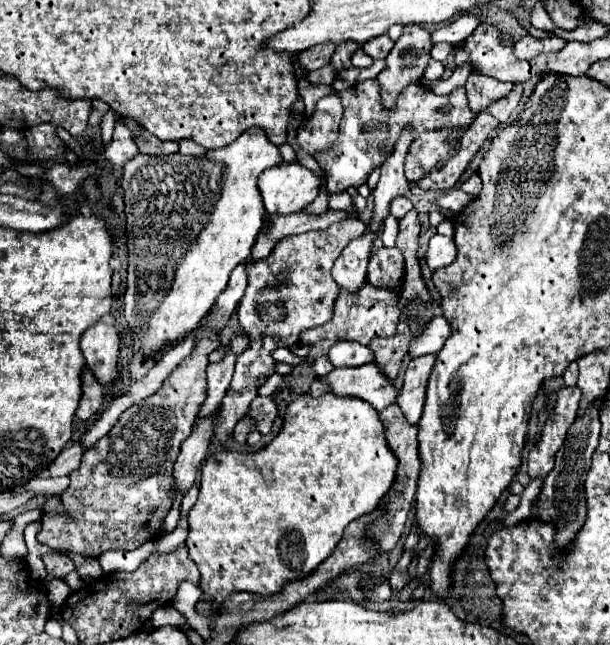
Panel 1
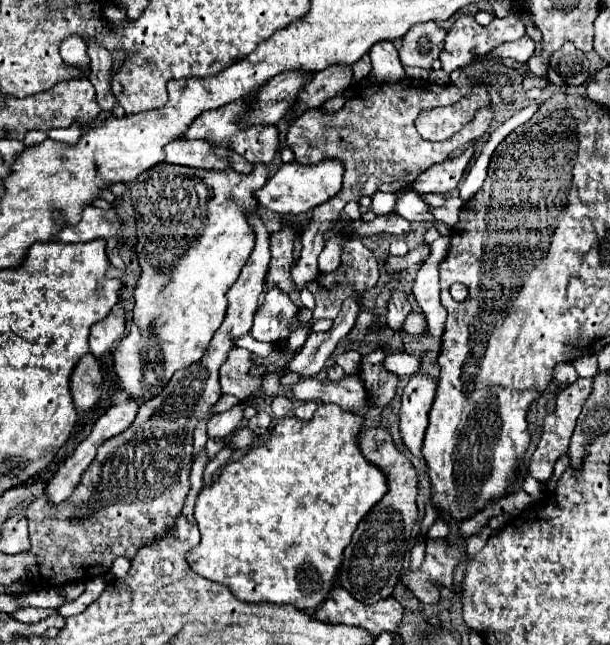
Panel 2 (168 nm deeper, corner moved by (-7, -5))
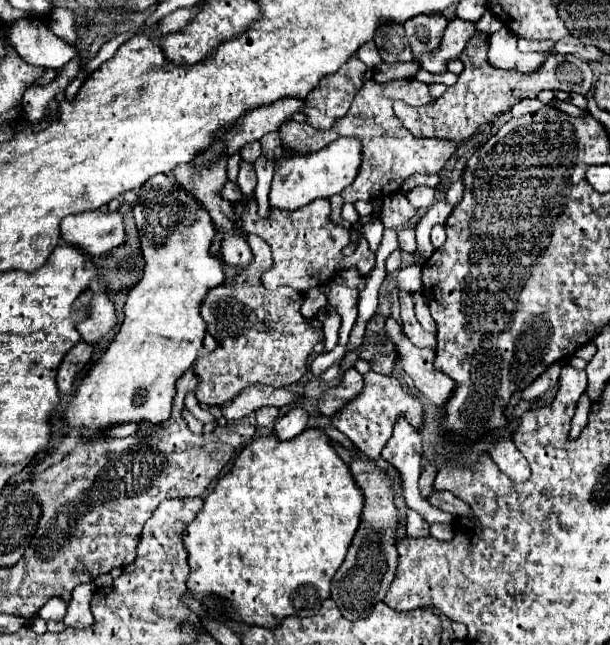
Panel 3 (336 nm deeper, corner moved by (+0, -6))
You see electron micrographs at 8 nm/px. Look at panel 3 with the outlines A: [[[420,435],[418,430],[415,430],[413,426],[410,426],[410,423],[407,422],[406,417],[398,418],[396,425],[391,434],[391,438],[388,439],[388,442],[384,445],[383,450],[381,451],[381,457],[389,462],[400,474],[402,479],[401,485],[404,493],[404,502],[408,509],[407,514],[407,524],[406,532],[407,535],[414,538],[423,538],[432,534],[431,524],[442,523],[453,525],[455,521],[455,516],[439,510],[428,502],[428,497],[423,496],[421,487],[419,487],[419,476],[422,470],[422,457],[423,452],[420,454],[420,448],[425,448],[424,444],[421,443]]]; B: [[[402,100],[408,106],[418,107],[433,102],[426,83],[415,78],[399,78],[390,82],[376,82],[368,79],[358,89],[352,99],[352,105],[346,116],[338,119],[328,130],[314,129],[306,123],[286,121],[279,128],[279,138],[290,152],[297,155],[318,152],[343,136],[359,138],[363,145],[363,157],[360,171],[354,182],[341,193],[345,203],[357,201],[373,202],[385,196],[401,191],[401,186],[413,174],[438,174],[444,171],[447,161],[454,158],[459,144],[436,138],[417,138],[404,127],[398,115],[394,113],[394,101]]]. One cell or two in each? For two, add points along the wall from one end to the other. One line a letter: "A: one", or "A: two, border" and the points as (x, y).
A: two, border (409, 509), (414, 509), (430, 525)
B: one

